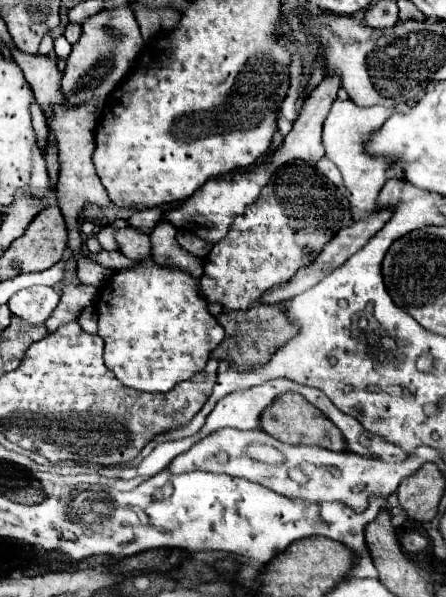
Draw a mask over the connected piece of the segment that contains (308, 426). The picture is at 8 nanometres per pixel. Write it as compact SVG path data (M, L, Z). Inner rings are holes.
M283 394L281 398L277 398L277 402L273 402L273 406L269 406L269 410L263 412L261 426L267 434L271 434L273 438L287 442L287 444L321 446L321 448L327 448L333 452L347 450L341 430L333 422L329 422L329 418L325 418L313 404L305 402L305 398L301 398L301 394Z

